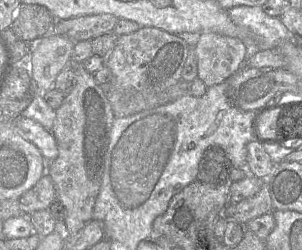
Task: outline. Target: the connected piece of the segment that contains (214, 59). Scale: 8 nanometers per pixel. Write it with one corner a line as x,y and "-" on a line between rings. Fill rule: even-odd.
203,32
195,46
195,53
198,78
211,87
226,81
244,66
246,45
239,38

